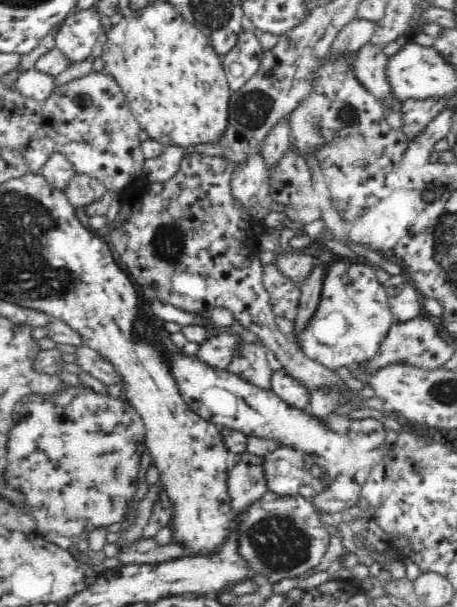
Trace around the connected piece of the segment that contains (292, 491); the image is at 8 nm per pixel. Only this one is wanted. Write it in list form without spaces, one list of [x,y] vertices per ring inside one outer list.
[[[282,446],[263,456],[263,474],[268,492],[294,496],[305,481],[306,471],[302,451]]]

